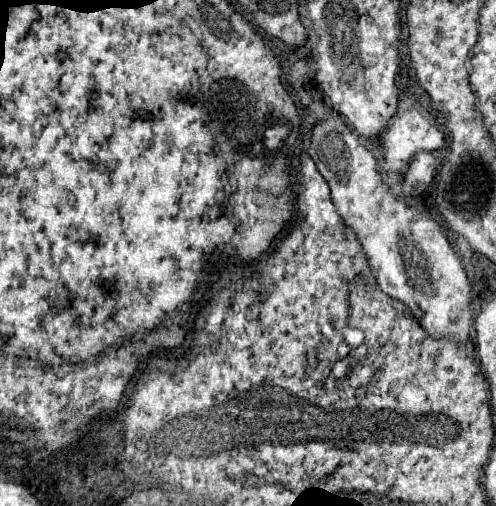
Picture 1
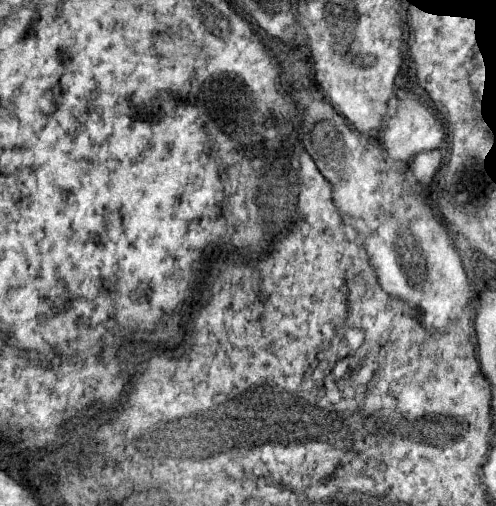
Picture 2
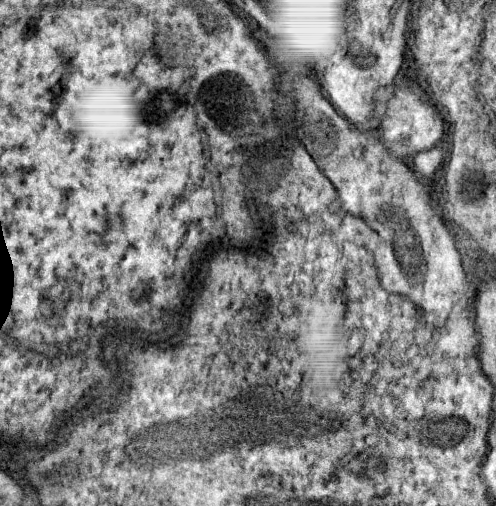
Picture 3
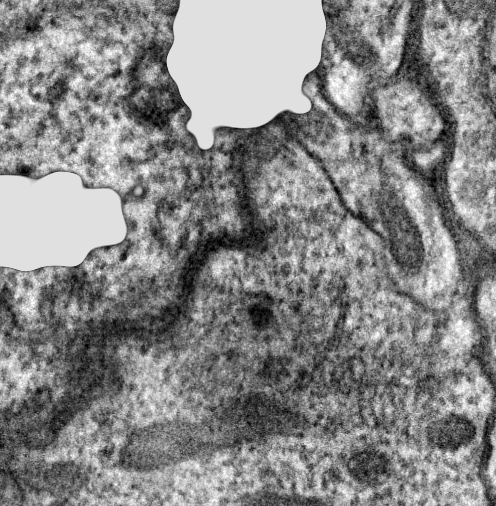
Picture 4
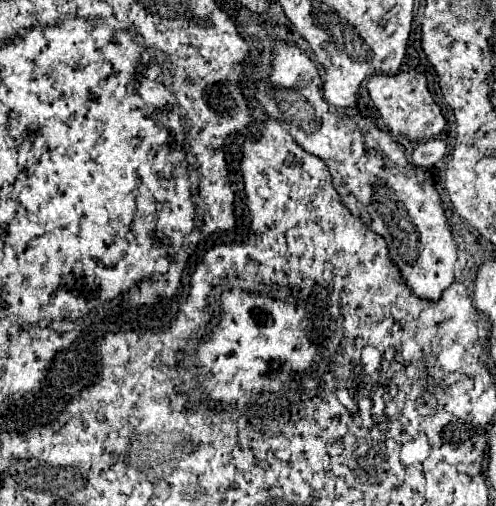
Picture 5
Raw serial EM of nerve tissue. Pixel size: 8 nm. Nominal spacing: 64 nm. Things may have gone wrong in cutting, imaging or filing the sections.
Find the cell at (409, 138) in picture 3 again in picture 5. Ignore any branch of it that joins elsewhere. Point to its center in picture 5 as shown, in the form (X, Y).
(404, 102)

